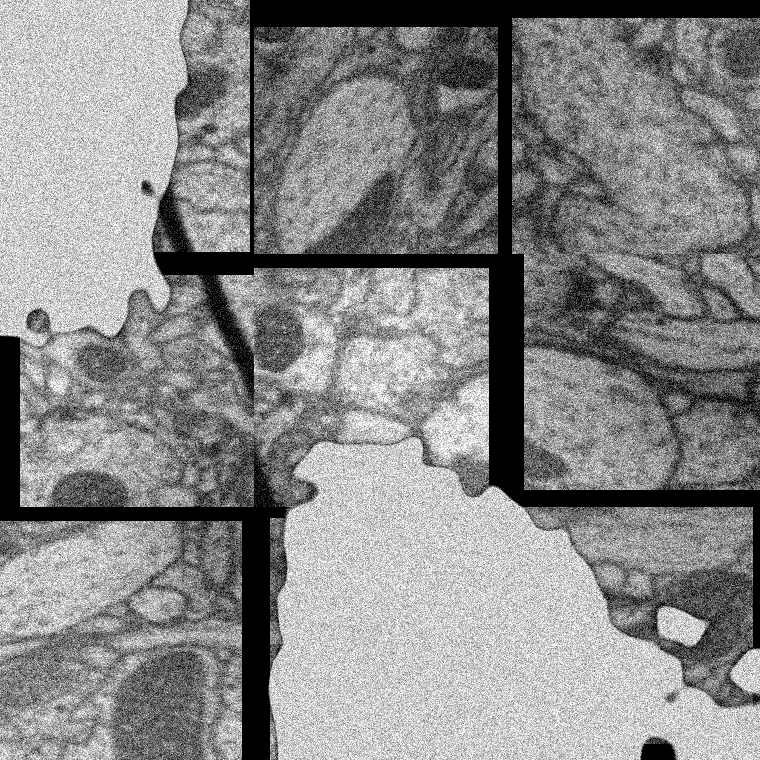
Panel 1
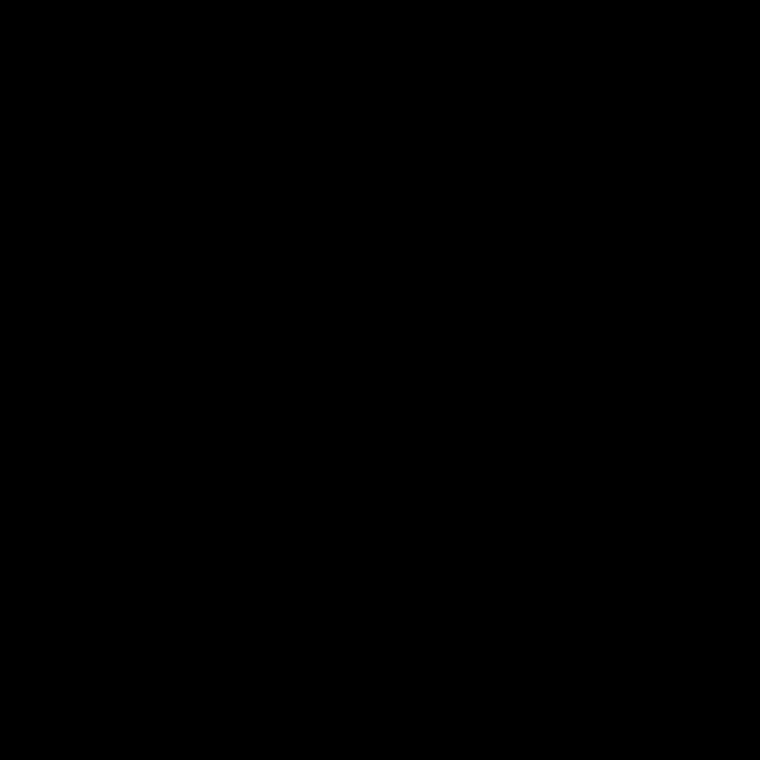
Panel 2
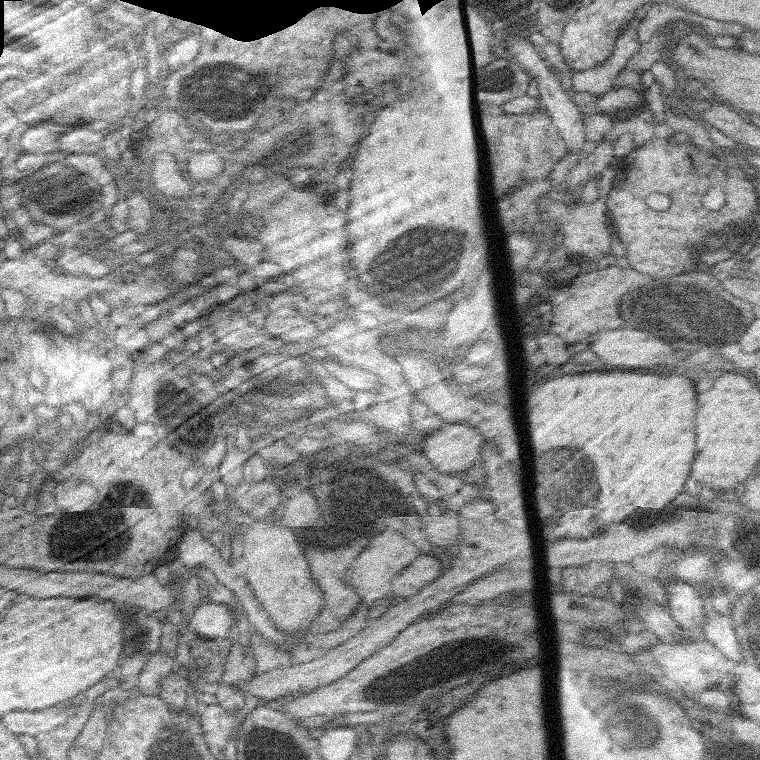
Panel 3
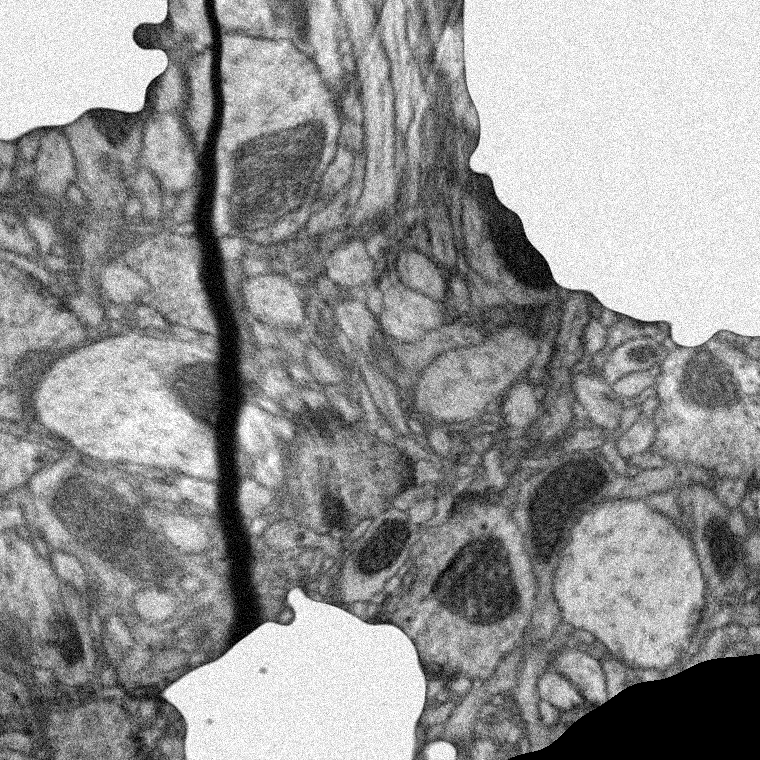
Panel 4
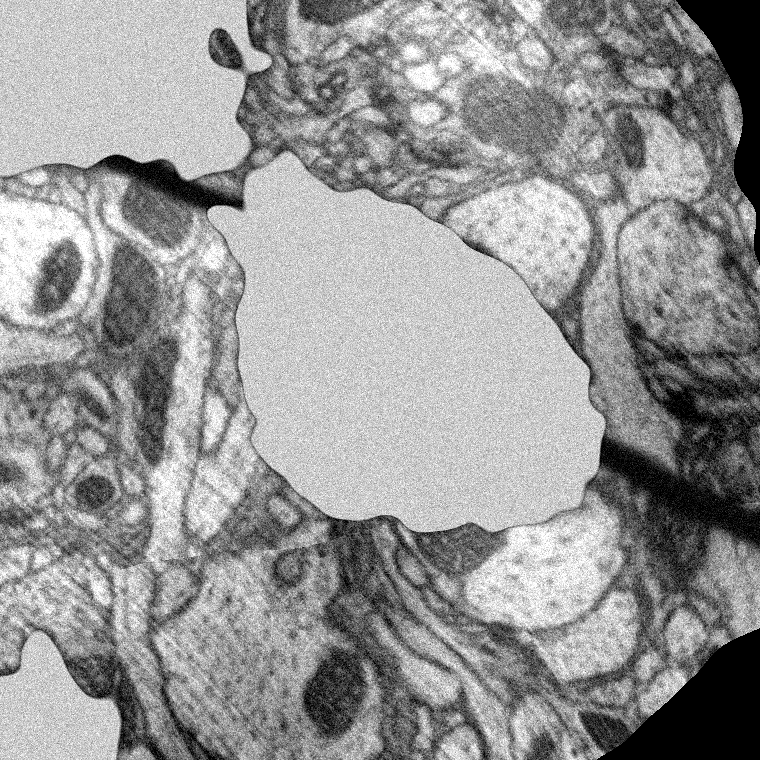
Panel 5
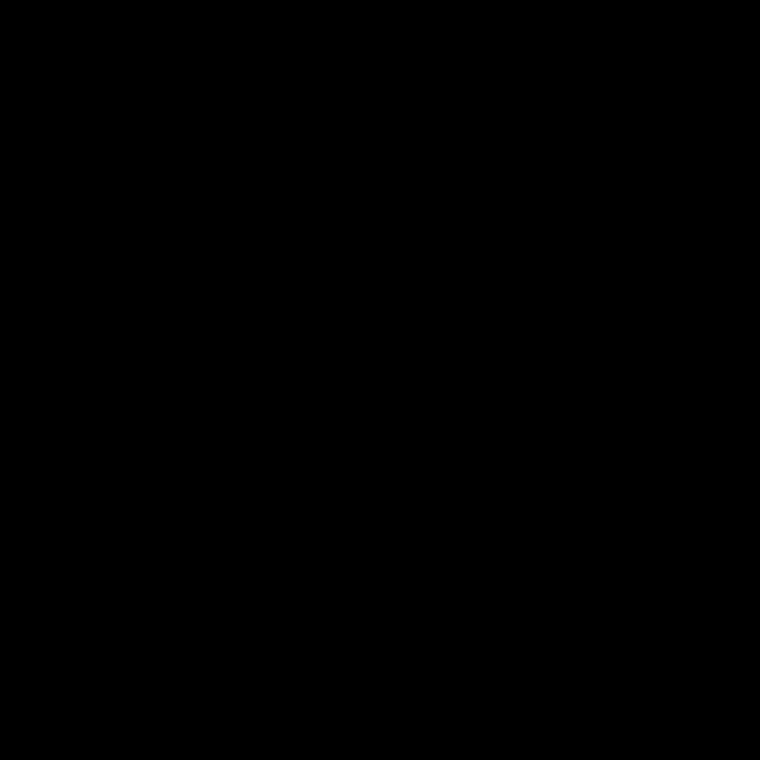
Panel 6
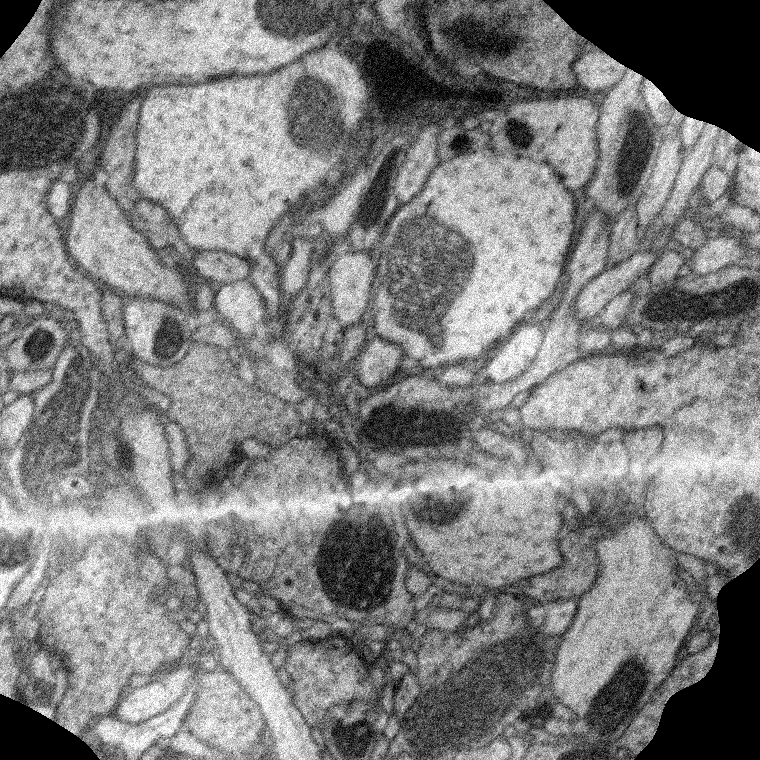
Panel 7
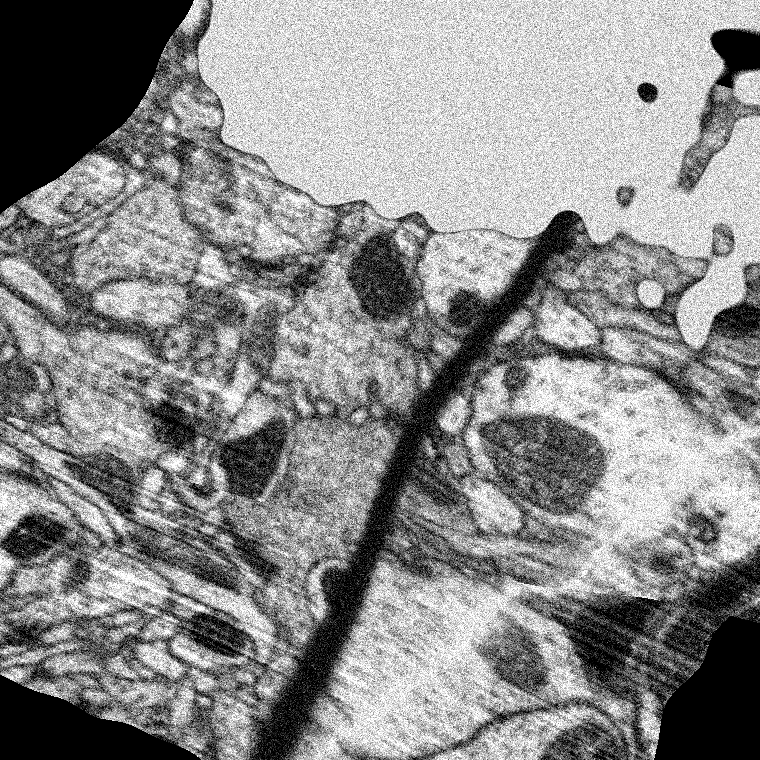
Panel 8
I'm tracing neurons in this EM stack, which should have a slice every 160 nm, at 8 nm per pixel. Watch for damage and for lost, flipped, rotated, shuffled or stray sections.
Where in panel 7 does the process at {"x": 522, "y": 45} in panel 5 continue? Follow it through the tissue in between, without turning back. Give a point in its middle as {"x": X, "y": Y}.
{"x": 490, "y": 759}

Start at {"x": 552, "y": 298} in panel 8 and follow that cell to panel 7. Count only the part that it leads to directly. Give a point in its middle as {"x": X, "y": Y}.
{"x": 521, "y": 347}

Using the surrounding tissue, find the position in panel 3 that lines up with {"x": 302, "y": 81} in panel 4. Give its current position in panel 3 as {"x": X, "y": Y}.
{"x": 634, "y": 497}

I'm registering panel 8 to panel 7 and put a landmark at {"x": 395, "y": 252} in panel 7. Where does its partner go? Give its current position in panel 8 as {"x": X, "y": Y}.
{"x": 530, "y": 505}

